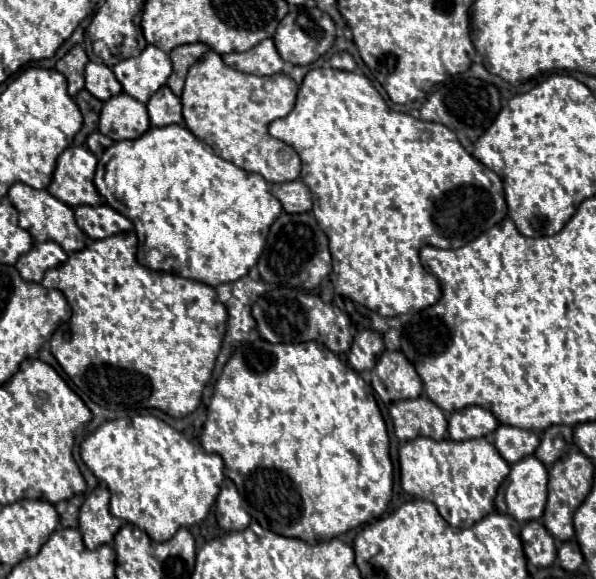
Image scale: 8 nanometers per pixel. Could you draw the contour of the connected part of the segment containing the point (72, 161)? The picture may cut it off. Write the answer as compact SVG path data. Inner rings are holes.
M68 147L56 161L48 191L70 207L100 205L102 197L94 187L96 157L88 147Z

